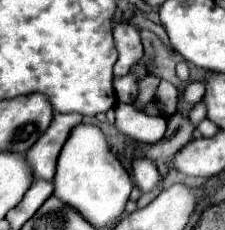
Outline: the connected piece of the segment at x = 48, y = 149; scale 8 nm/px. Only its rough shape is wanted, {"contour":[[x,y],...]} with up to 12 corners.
{"contour":[[54,114],[26,152],[36,180],[52,180],[56,158],[80,114]]}

